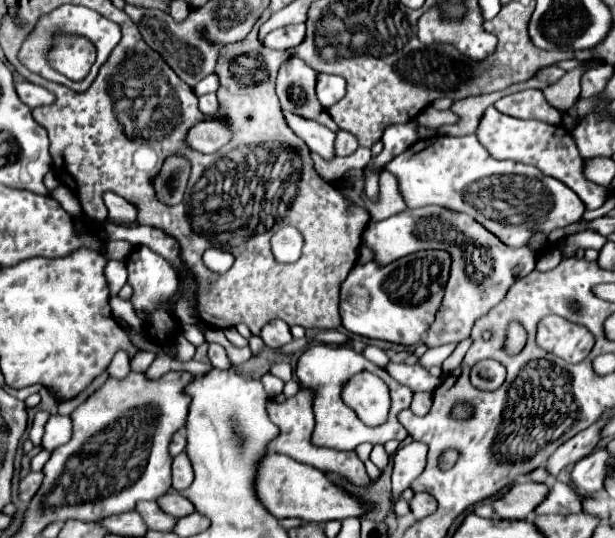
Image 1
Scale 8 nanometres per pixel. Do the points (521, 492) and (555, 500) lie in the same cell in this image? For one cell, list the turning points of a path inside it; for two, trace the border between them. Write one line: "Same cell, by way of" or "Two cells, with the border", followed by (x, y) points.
Two cells, with the border (534, 515), (534, 509), (546, 498), (547, 492), (549, 491), (549, 485)

